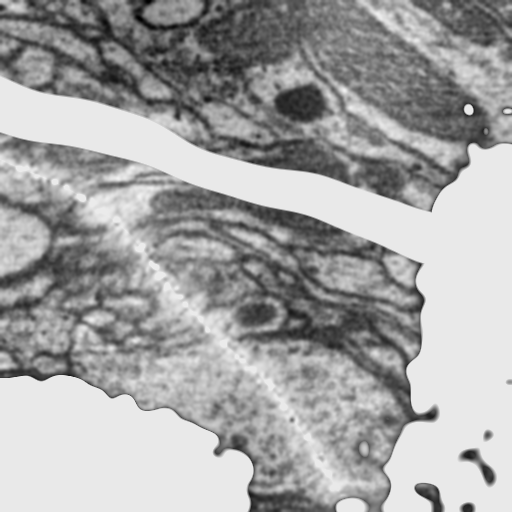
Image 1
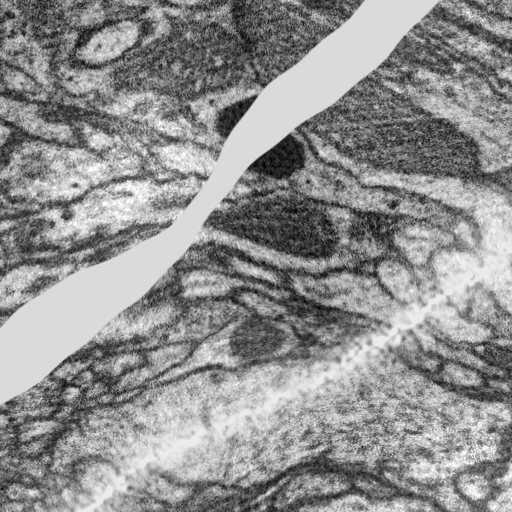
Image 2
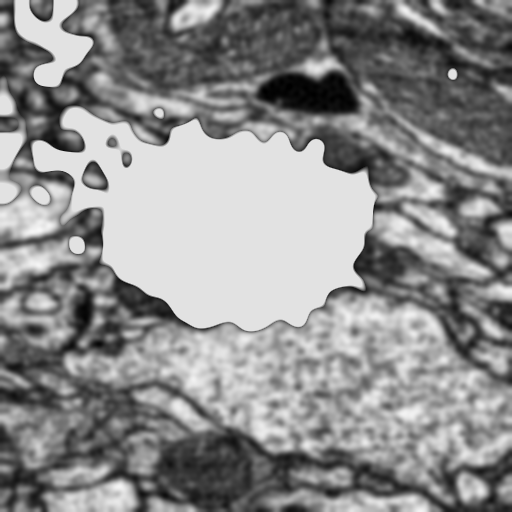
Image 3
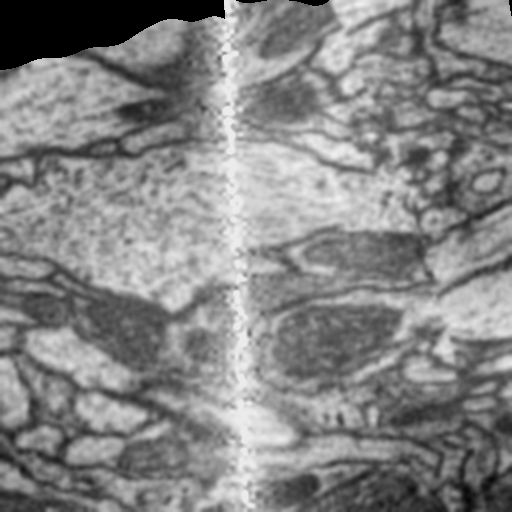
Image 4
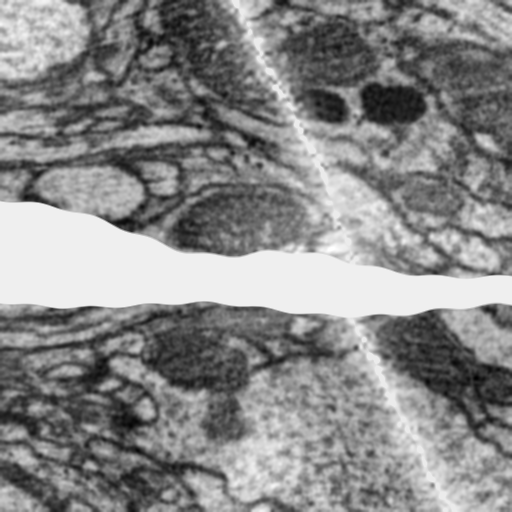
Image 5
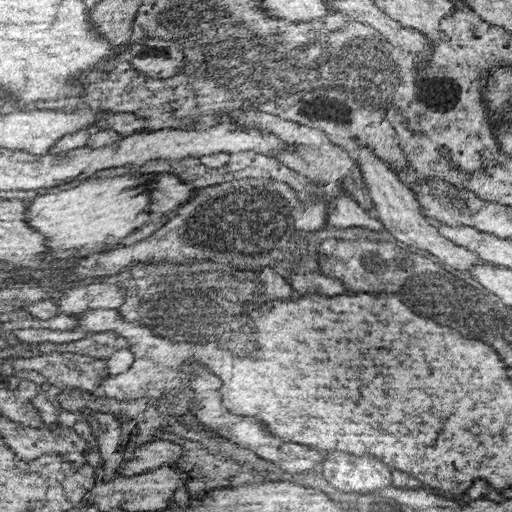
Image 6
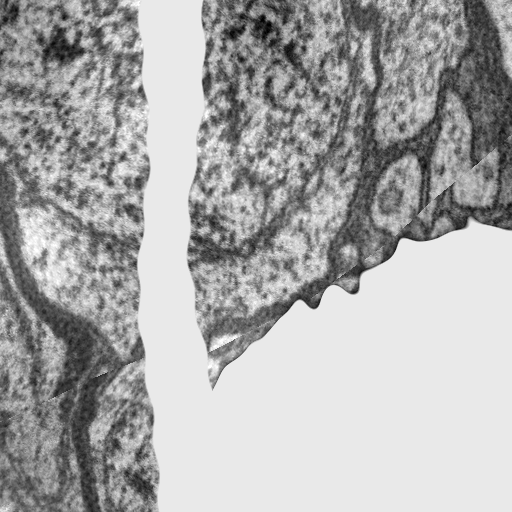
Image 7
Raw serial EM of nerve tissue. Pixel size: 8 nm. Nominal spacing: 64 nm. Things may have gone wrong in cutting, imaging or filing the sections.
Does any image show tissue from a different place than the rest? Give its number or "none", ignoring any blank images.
7

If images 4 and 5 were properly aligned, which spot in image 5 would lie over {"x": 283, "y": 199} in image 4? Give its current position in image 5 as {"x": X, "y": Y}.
{"x": 263, "y": 432}

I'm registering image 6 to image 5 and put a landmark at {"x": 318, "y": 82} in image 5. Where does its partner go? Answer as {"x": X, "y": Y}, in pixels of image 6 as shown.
{"x": 345, "y": 92}

